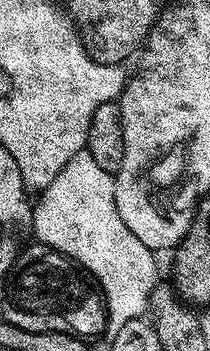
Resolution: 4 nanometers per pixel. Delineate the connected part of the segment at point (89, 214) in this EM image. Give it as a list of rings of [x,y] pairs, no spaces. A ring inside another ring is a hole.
[[[86,149],[78,151],[71,158],[69,165],[57,173],[57,177],[38,196],[33,207],[33,235],[42,246],[54,247],[66,255],[68,259],[74,259],[76,264],[94,282],[103,293],[107,305],[107,314],[110,322],[116,328],[125,325],[127,321],[144,318],[151,306],[151,294],[155,292],[157,280],[155,280],[156,252],[151,251],[121,221],[121,213],[117,213],[117,197],[115,196],[115,175],[112,172],[101,169],[97,161]]]

